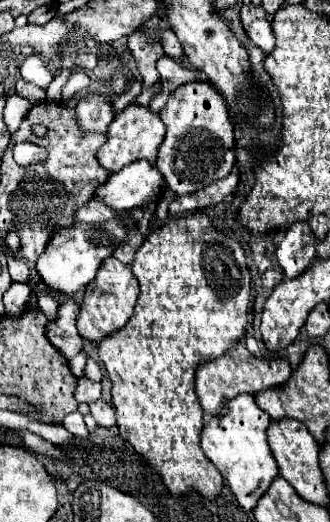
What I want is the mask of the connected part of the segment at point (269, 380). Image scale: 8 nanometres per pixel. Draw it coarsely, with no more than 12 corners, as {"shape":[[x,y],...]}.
{"shape":[[242,340],[196,368],[206,414],[224,400],[280,386],[288,360],[254,356]]}

